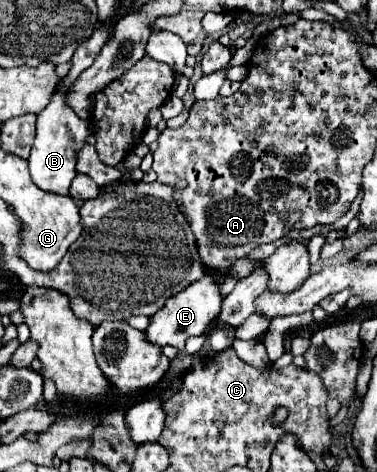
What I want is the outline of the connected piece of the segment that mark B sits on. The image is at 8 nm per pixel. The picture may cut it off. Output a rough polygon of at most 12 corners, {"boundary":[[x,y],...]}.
{"boundary":[[63,91],[37,115],[33,183],[67,195],[91,123]]}

